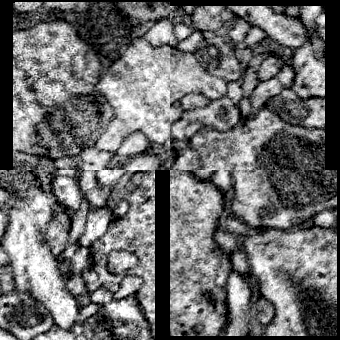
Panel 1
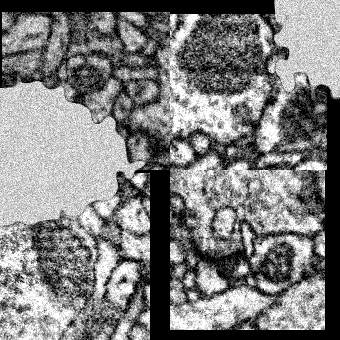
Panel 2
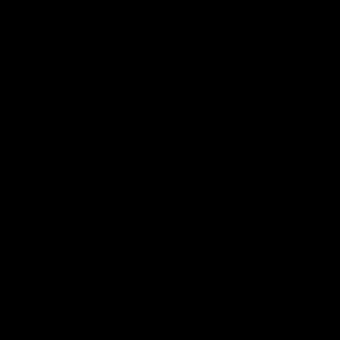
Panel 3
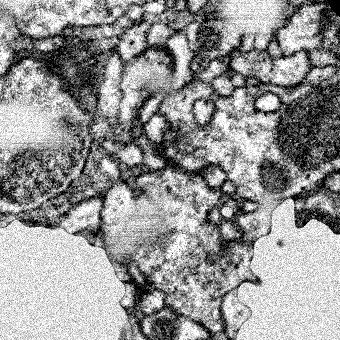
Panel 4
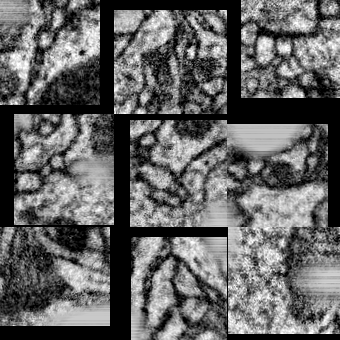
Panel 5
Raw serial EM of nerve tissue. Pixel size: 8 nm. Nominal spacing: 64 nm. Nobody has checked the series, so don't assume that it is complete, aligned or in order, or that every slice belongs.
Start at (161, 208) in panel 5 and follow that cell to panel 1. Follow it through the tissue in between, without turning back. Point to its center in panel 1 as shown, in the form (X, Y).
(175, 224)

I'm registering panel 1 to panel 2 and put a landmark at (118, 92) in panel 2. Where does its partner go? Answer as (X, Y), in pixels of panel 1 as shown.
(213, 90)

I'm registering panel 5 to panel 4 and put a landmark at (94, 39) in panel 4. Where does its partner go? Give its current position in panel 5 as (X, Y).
(9, 251)

